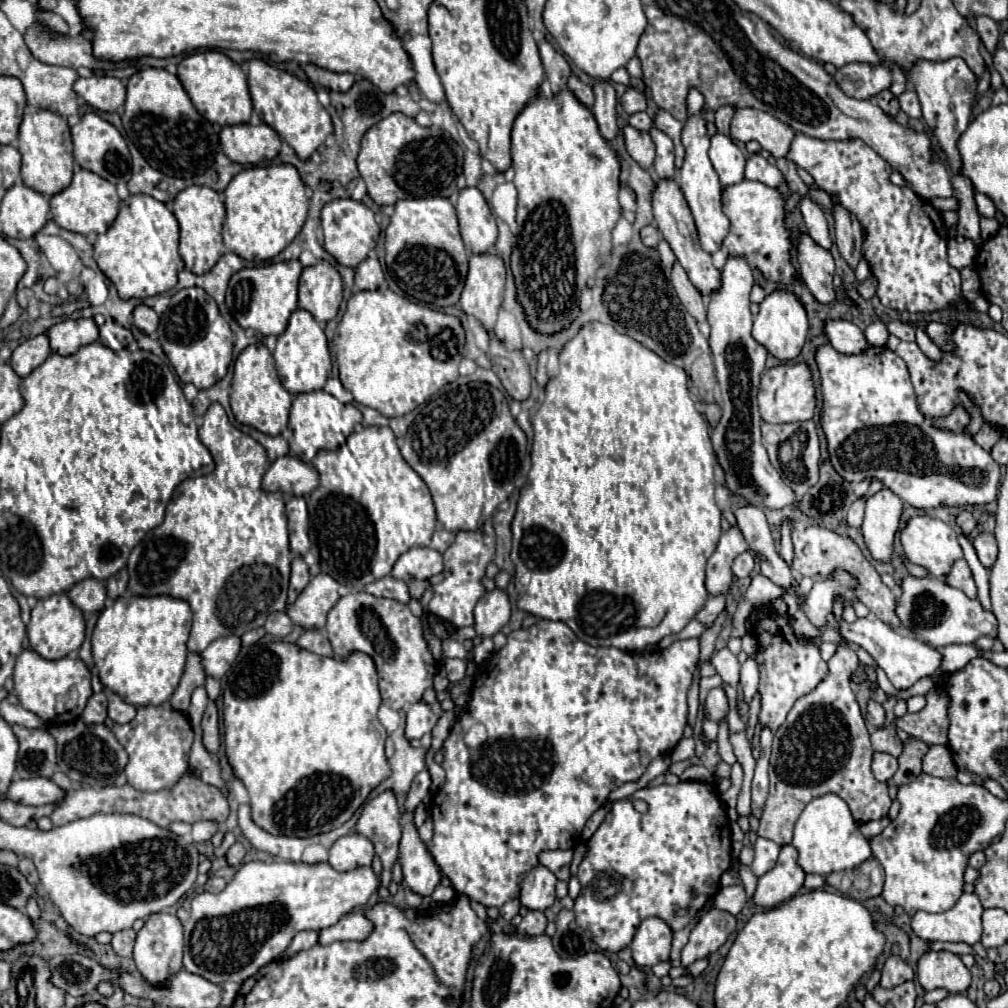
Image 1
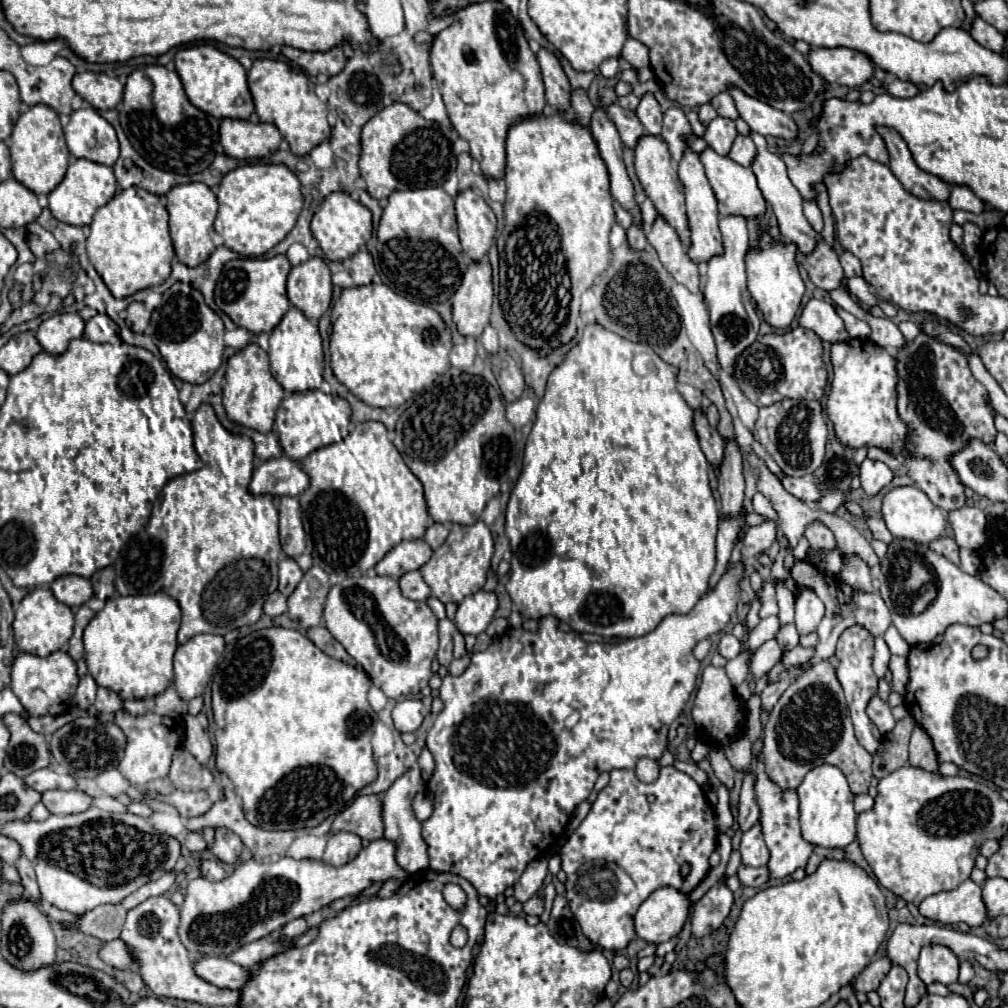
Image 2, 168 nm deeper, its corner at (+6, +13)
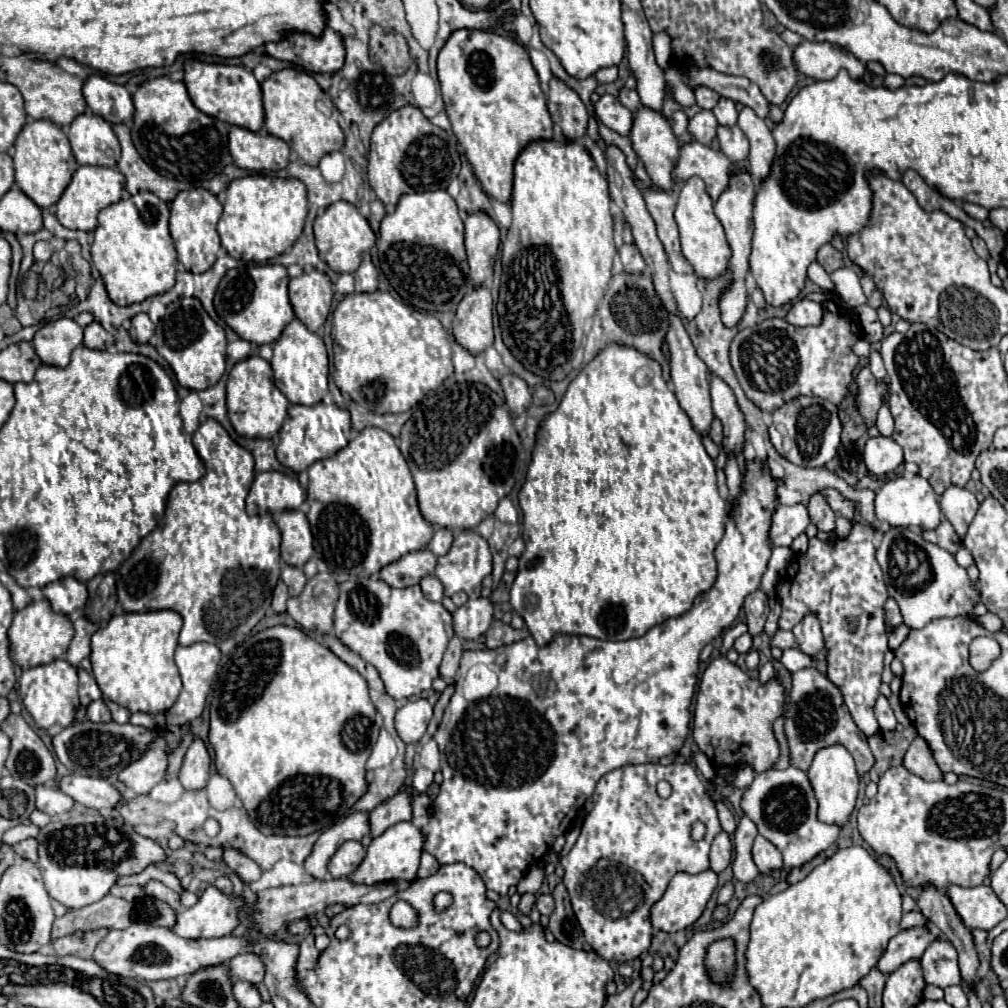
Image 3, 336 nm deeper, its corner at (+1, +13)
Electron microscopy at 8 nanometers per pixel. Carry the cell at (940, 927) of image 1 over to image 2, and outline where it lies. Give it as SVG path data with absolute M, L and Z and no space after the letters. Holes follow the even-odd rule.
M971 879L963 881L953 891L941 891L927 897L921 901L919 911L927 919L939 921L943 925L967 923L969 927L981 927L989 919L981 897L981 887Z

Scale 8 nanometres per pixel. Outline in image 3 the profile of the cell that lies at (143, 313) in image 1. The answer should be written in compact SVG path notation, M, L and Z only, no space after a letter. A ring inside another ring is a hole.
M138 313L132 317L132 327L130 327L132 339L136 343L148 343L150 337L154 335L154 323L146 313Z

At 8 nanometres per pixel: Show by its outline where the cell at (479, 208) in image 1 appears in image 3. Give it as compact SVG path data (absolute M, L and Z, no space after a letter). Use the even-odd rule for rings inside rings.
M470 213L466 225L466 253L468 253L468 279L478 287L492 277L494 259L500 247L500 231L496 223L484 213Z

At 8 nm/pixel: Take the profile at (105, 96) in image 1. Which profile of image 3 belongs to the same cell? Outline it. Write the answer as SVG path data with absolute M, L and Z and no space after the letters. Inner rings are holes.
M90 75L82 87L84 99L88 107L104 117L110 125L114 123L130 123L134 115L132 95L126 91L124 85L112 83L102 75Z

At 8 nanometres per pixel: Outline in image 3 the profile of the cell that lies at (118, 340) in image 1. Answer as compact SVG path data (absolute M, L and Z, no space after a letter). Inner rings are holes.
M90 323L84 329L84 345L90 349L112 349L116 343L114 335L108 333L100 323Z

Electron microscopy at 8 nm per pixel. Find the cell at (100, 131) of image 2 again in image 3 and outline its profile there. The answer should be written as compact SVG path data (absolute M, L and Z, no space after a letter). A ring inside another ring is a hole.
M94 113L78 115L68 131L72 153L80 165L116 167L120 143L112 125Z

